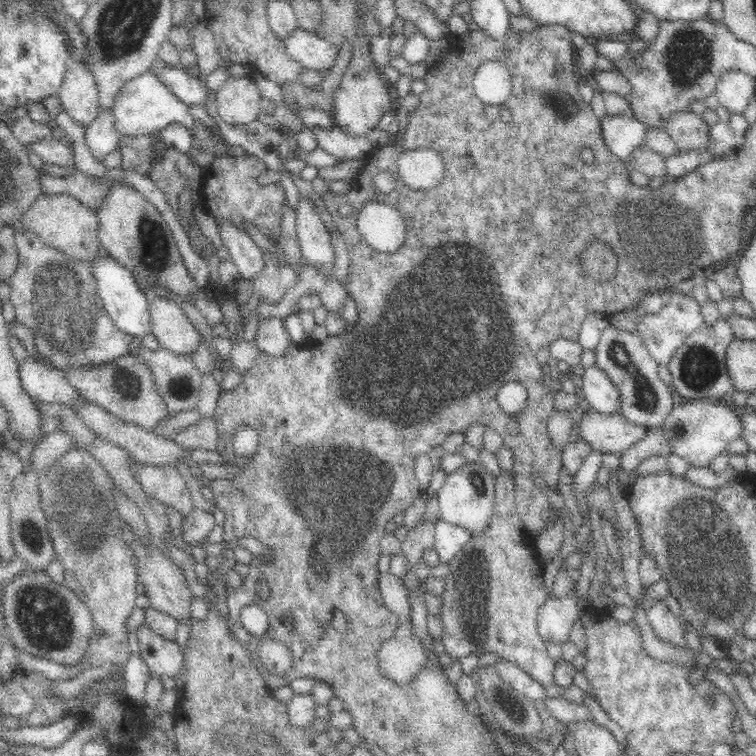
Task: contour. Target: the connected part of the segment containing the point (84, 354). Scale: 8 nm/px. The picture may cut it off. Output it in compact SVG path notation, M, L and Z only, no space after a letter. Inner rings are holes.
M25 229L15 231L15 242L19 255L16 273L8 285L7 300L12 304L16 322L24 324L34 334L36 349L45 359L49 358L54 367L66 364L86 366L112 362L129 354L133 336L116 328L103 303L97 296L97 287L88 264L69 258L64 252L47 246L38 236Z

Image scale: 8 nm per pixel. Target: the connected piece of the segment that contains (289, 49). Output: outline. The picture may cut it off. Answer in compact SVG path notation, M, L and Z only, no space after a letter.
M298 27L279 41L290 60L309 70L324 72L334 64L335 50L310 31Z

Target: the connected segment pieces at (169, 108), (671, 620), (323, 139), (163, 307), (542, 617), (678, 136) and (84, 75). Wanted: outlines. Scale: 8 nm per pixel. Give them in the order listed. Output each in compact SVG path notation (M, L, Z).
M146 71L120 87L119 93L113 102L111 113L114 130L120 139L128 136L148 135L150 132L162 130L169 124L180 122L188 130L191 129L193 116L189 113L187 104L176 98L159 78Z
M664 599L648 600L645 612L649 624L658 639L673 641L682 646L685 645L681 626Z
M336 127L329 128L313 128L312 132L316 135L317 144L328 154L332 154L338 163L345 160L366 159L368 155L375 149L366 135L352 136L343 129Z
M156 297L148 306L150 328L160 342L160 347L173 354L194 352L199 346L200 335L190 319L172 299Z
M572 589L566 596L549 601L538 614L538 631L544 642L561 643L568 638L580 610L580 596Z
M690 110L675 112L661 120L661 127L676 143L679 151L700 149L707 152L711 128L701 119L701 115Z
M75 57L68 64L58 97L70 118L85 128L96 118L98 93L95 78L90 67L80 58Z

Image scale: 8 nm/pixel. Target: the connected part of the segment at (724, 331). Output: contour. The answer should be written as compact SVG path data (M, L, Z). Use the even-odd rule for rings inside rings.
M719 318L713 325L702 325L672 356L668 364L672 374L674 395L682 401L709 400L718 401L716 398L729 398L736 390L734 379L727 370L727 353L734 332L725 319Z

